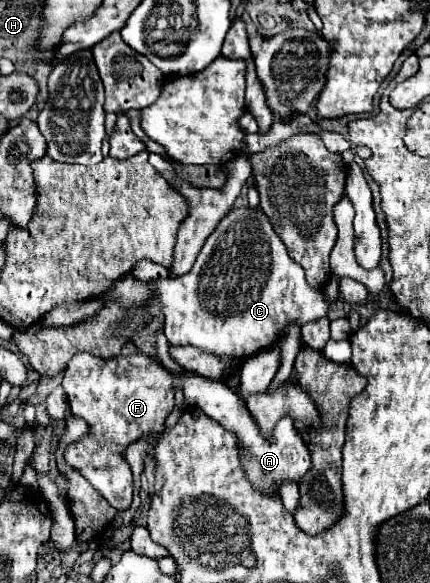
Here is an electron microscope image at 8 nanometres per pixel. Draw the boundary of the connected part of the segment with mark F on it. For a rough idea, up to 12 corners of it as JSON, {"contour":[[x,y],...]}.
{"contour":[[77,353],[61,385],[91,425],[65,459],[117,511],[121,453],[163,433],[175,385],[147,353]]}

